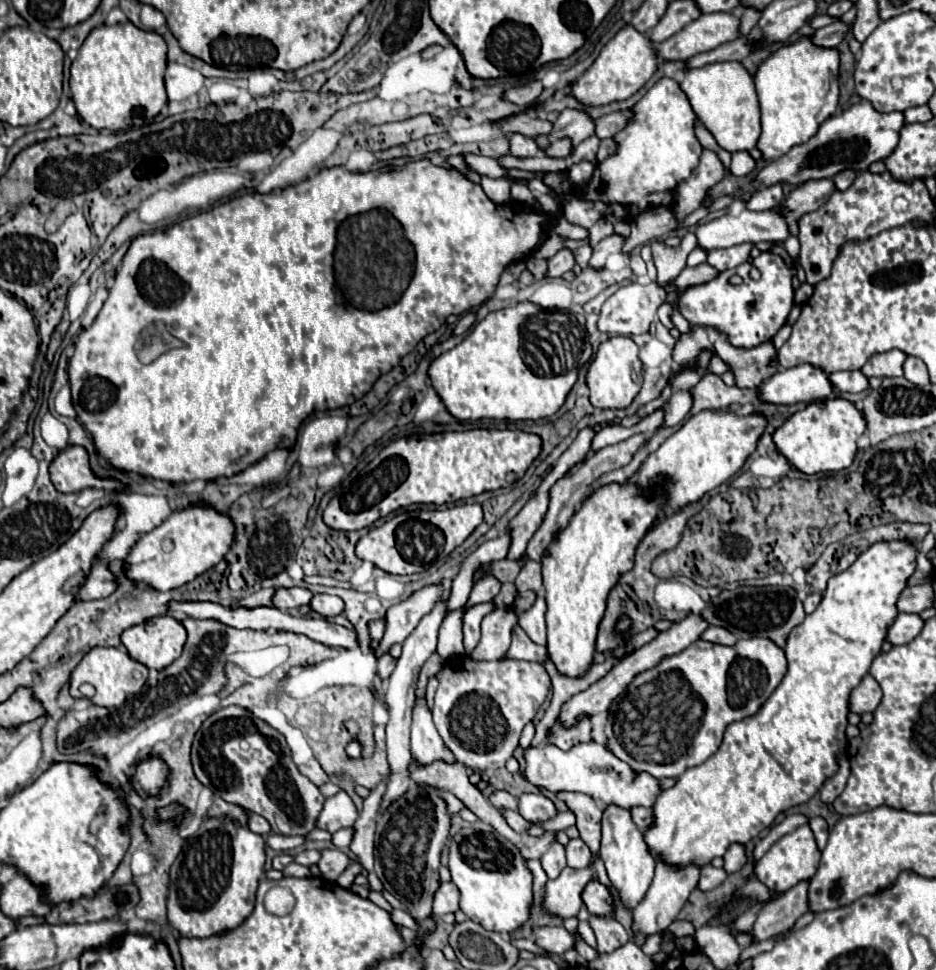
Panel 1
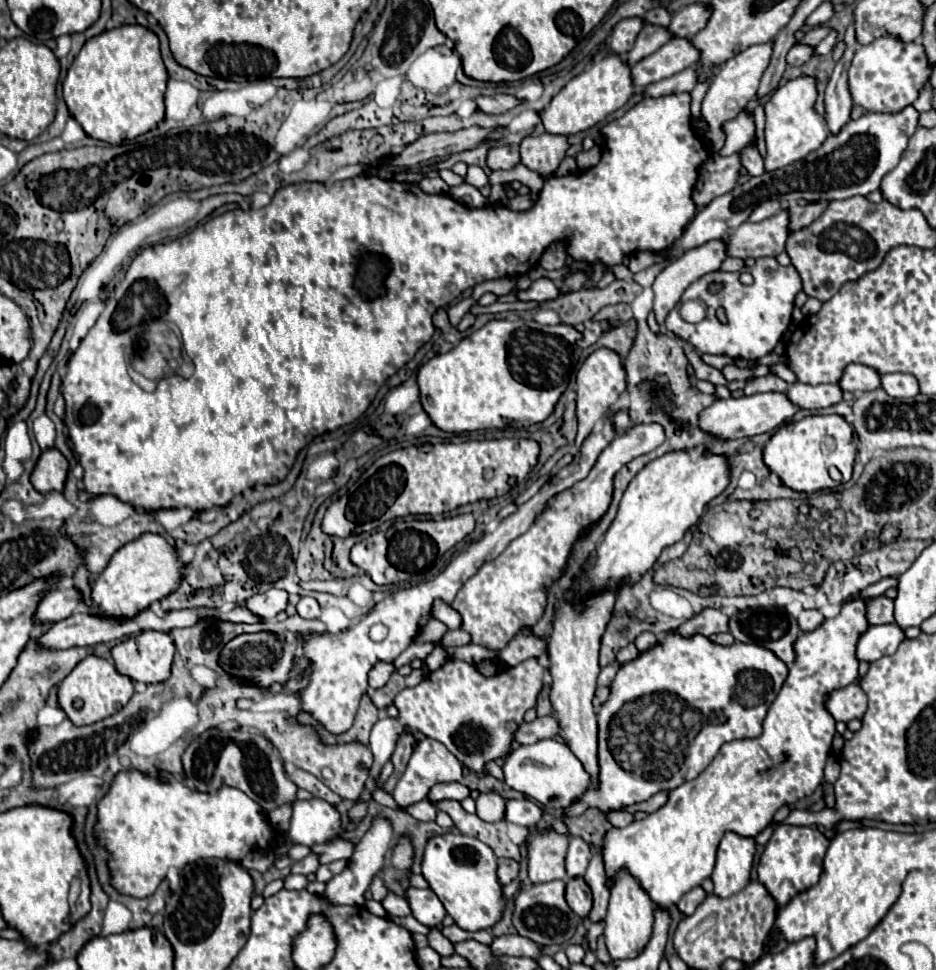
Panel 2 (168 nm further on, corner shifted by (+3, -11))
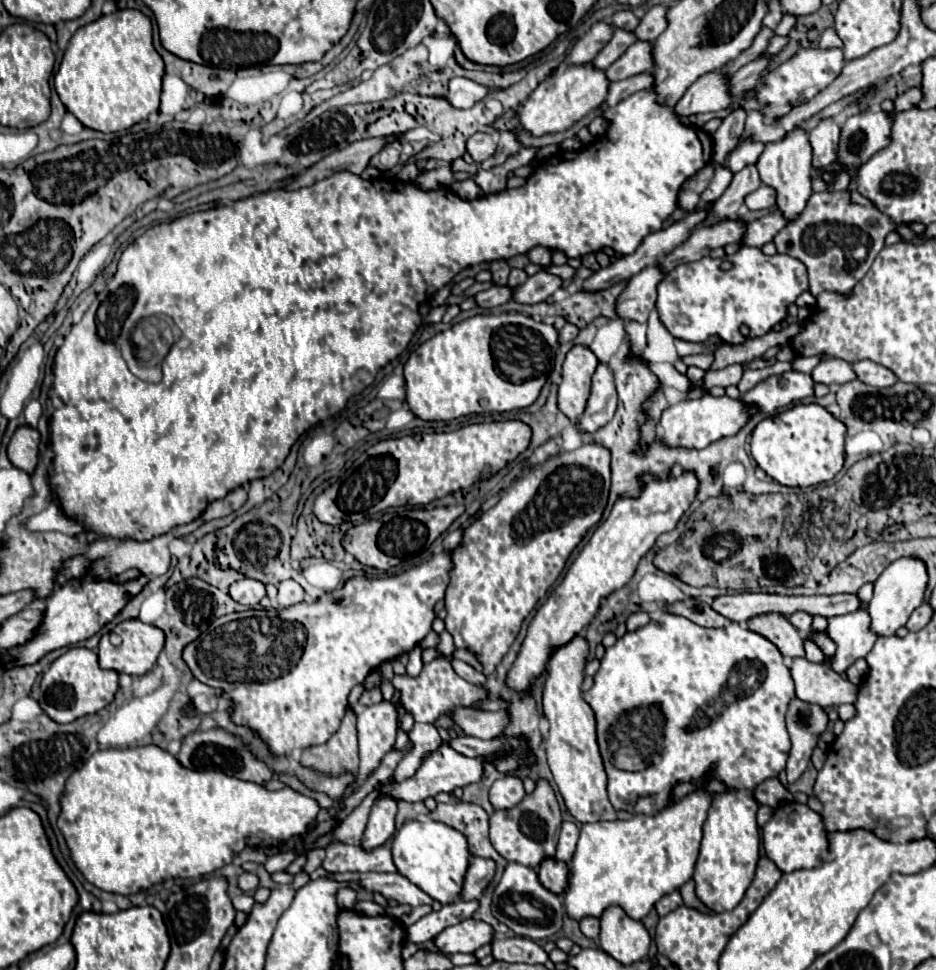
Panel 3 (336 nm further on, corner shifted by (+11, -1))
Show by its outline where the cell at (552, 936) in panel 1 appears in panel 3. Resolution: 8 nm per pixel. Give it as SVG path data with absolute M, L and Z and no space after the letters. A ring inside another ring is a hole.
M468 918L464 922L458 922L454 926L444 928L436 938L434 946L442 954L456 954L456 952L474 952L480 946L492 942L494 930L480 920Z

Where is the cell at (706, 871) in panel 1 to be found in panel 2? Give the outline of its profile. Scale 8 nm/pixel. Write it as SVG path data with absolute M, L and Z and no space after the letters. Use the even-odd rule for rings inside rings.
M696 886L696 888L692 888L690 892L686 892L684 896L682 896L682 900L678 902L678 908L686 914L686 916L690 916L704 900L706 900L706 890L702 888L702 886Z

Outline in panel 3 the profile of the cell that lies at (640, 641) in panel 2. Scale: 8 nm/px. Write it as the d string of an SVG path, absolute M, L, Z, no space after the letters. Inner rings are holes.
M634 612L628 620L626 620L626 628L628 630L638 630L642 626L646 626L650 622L650 616L646 612Z

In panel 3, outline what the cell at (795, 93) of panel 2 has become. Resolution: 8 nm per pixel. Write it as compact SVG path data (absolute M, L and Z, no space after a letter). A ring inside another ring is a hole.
M794 128L782 140L768 142L762 156L758 158L756 166L758 166L762 182L772 186L778 192L776 210L784 216L786 222L796 220L802 214L802 210L812 194L812 148L808 142L808 134L804 130Z

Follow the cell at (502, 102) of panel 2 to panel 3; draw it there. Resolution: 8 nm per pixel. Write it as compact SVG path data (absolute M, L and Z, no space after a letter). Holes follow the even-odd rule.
M452 78L448 82L448 94L446 100L454 108L472 108L476 102L480 102L488 94L488 88L482 84L476 84L468 78Z

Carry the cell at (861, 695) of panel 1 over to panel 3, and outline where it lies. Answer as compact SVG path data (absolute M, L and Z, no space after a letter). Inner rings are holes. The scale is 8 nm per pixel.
M794 658L790 670L796 684L796 696L800 700L820 704L822 708L838 708L840 704L852 704L858 698L858 688L826 664L814 664L806 658Z

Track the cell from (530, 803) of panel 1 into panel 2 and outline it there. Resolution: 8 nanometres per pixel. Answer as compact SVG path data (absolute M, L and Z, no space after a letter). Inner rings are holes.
M528 798L506 802L506 820L526 828L534 828L542 820L542 808Z

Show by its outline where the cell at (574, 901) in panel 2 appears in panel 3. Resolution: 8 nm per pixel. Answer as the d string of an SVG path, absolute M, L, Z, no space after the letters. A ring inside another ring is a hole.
M546 858L538 866L538 880L554 894L562 894L568 886L568 864L556 858Z

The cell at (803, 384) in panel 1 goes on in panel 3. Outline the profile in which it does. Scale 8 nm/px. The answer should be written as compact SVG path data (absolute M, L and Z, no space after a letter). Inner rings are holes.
M665 387L664 393L668 408L662 410L662 416L656 424L656 436L666 448L702 450L714 440L720 440L722 436L736 434L748 422L748 418L756 412L754 408L746 408L740 400L732 400L728 396L714 398L710 394L704 394L698 400L688 400L684 393L672 387Z

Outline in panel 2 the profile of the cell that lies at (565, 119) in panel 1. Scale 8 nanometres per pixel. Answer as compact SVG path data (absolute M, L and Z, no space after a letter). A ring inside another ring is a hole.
M544 132L542 136L528 136L520 144L522 164L544 178L550 178L566 158L568 148L570 144L566 136L552 136L550 132Z

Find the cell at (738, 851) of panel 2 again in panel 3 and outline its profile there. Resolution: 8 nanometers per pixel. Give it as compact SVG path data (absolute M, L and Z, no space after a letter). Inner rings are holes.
M668 612L634 632L626 632L614 646L606 648L600 668L594 674L594 686L584 694L584 700L596 714L598 746L608 774L608 798L614 810L656 814L670 806L676 784L706 776L728 786L724 794L712 796L692 874L696 896L714 912L732 910L744 898L754 878L760 852L760 832L756 824L760 804L754 798L754 788L786 768L790 736L784 716L792 698L794 682L790 668L784 664L780 650L764 636L738 622L730 622L724 628L704 628Z

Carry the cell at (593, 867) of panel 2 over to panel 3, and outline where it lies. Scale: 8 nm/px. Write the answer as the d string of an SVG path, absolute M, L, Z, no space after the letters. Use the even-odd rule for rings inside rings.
M584 918L580 920L580 930L584 936L592 938L592 940L598 940L600 936L600 922L596 918Z

